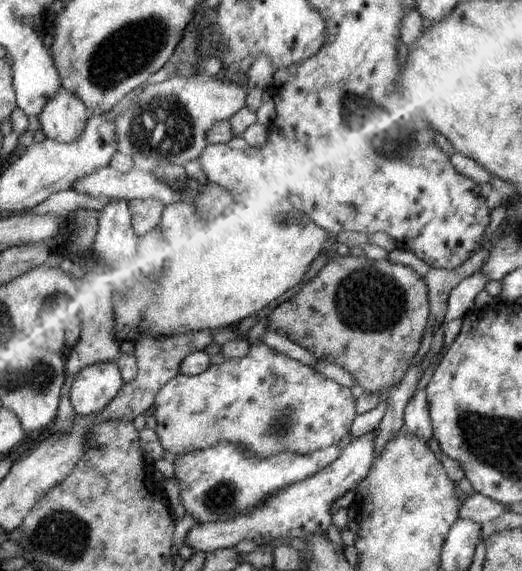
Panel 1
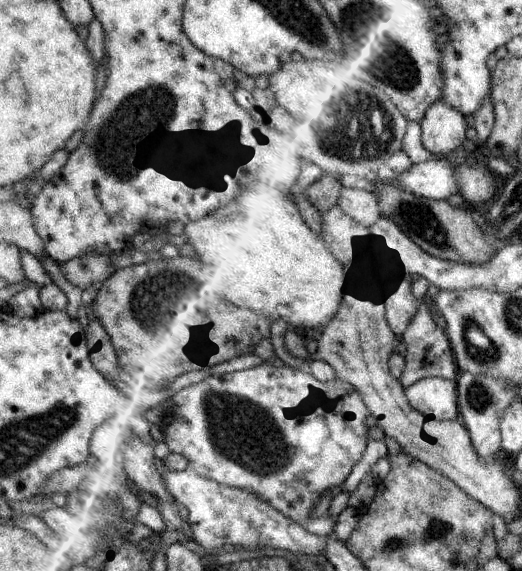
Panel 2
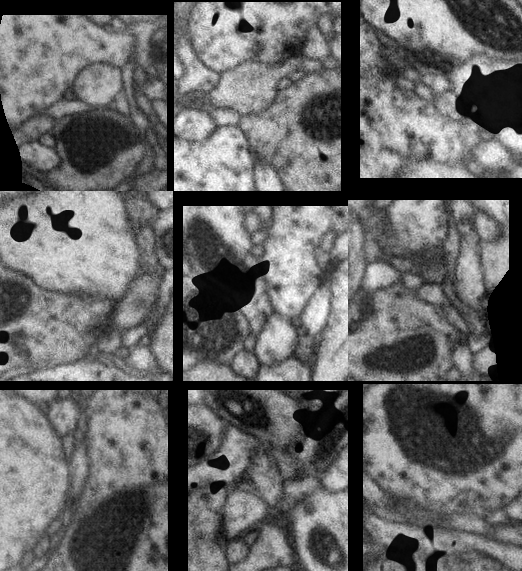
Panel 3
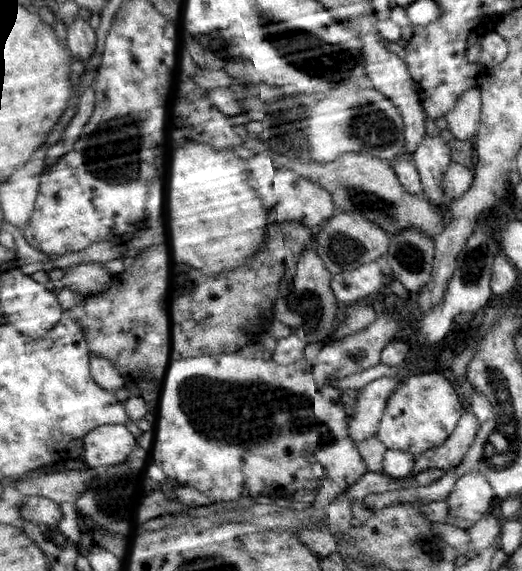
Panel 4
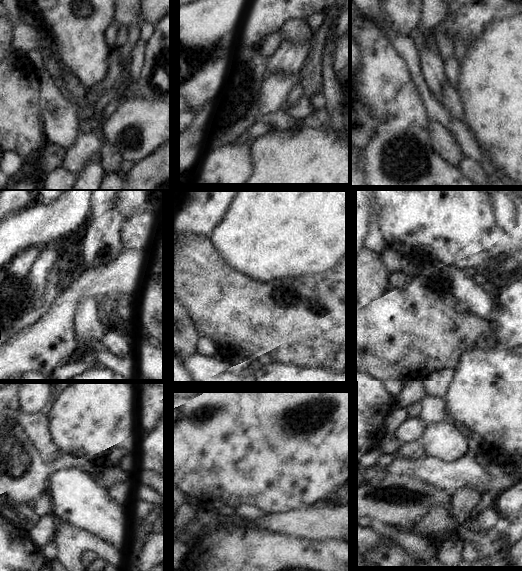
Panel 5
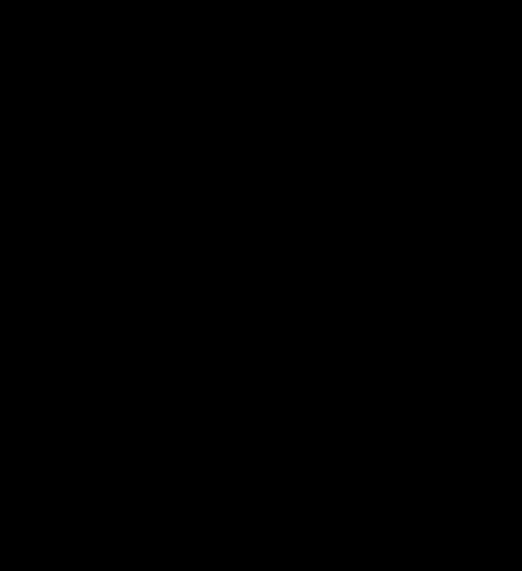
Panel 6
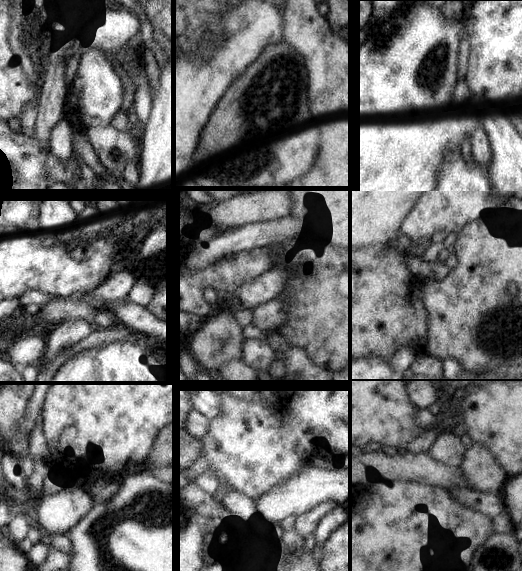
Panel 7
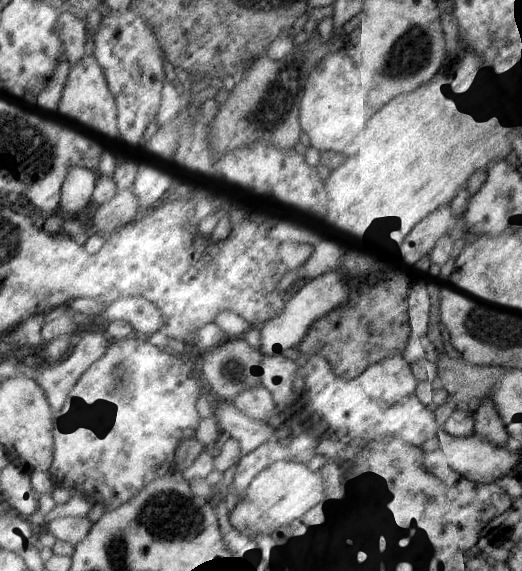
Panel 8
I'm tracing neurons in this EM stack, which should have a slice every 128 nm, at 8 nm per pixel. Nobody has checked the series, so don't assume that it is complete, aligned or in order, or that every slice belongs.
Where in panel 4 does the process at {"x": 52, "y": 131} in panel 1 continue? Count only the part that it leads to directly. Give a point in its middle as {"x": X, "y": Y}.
{"x": 432, "y": 158}

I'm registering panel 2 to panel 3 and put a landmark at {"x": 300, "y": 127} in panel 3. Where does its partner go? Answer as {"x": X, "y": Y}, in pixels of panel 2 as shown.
{"x": 137, "y": 311}

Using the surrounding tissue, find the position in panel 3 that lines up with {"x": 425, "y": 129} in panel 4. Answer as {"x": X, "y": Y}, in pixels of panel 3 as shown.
{"x": 266, "y": 326}

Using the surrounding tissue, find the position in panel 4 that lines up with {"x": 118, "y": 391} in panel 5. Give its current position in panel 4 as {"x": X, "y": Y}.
{"x": 395, "y": 387}

